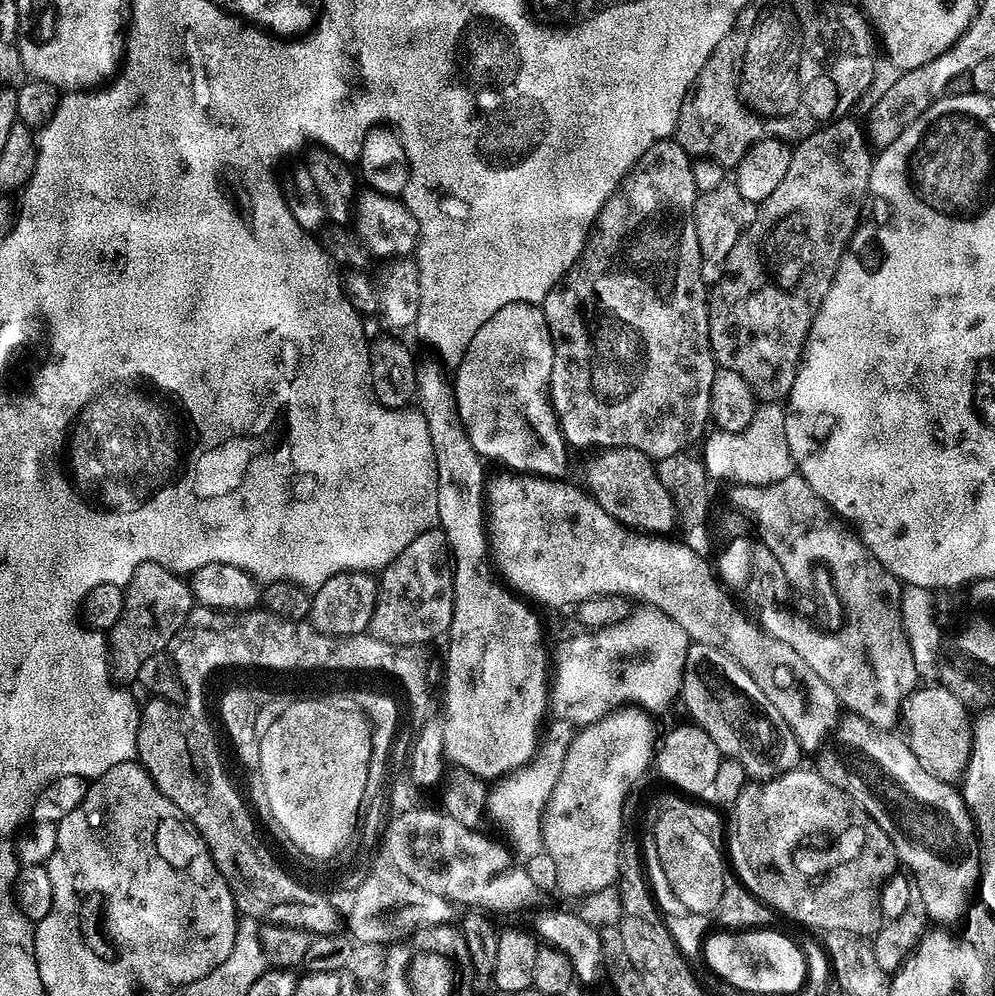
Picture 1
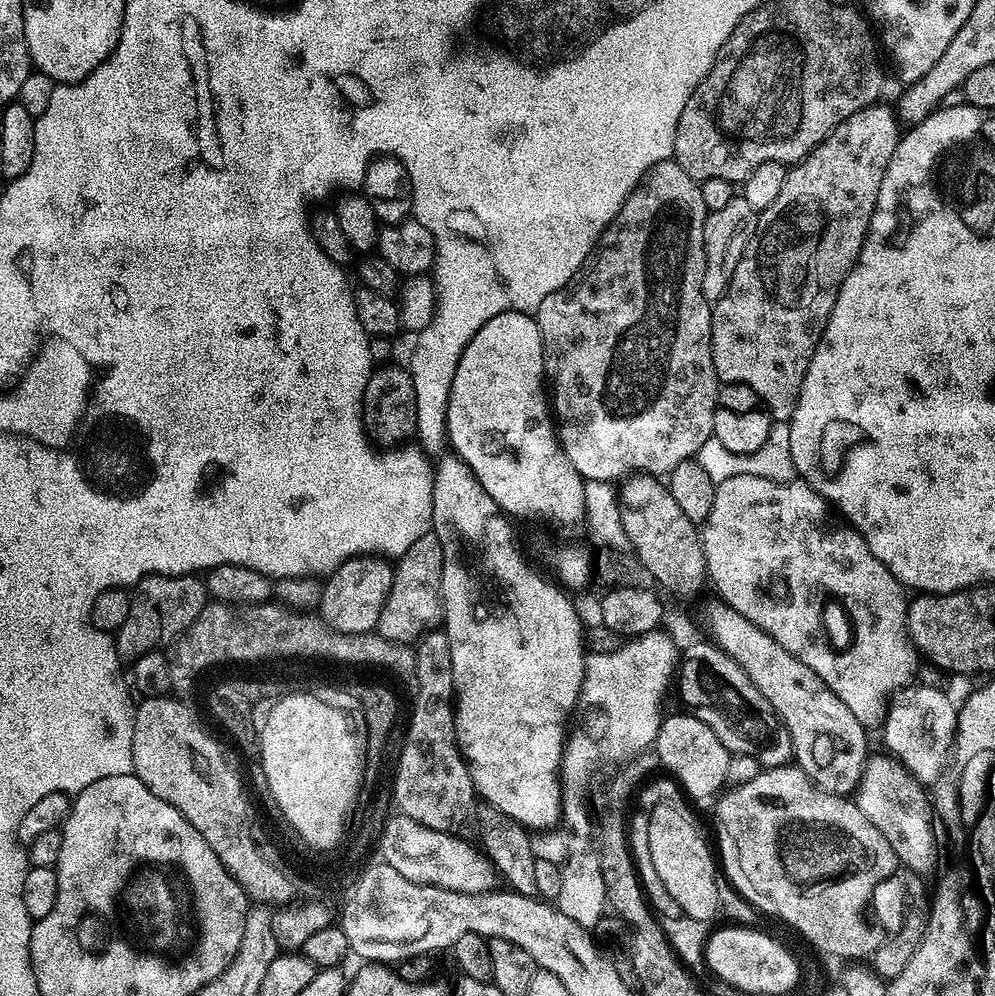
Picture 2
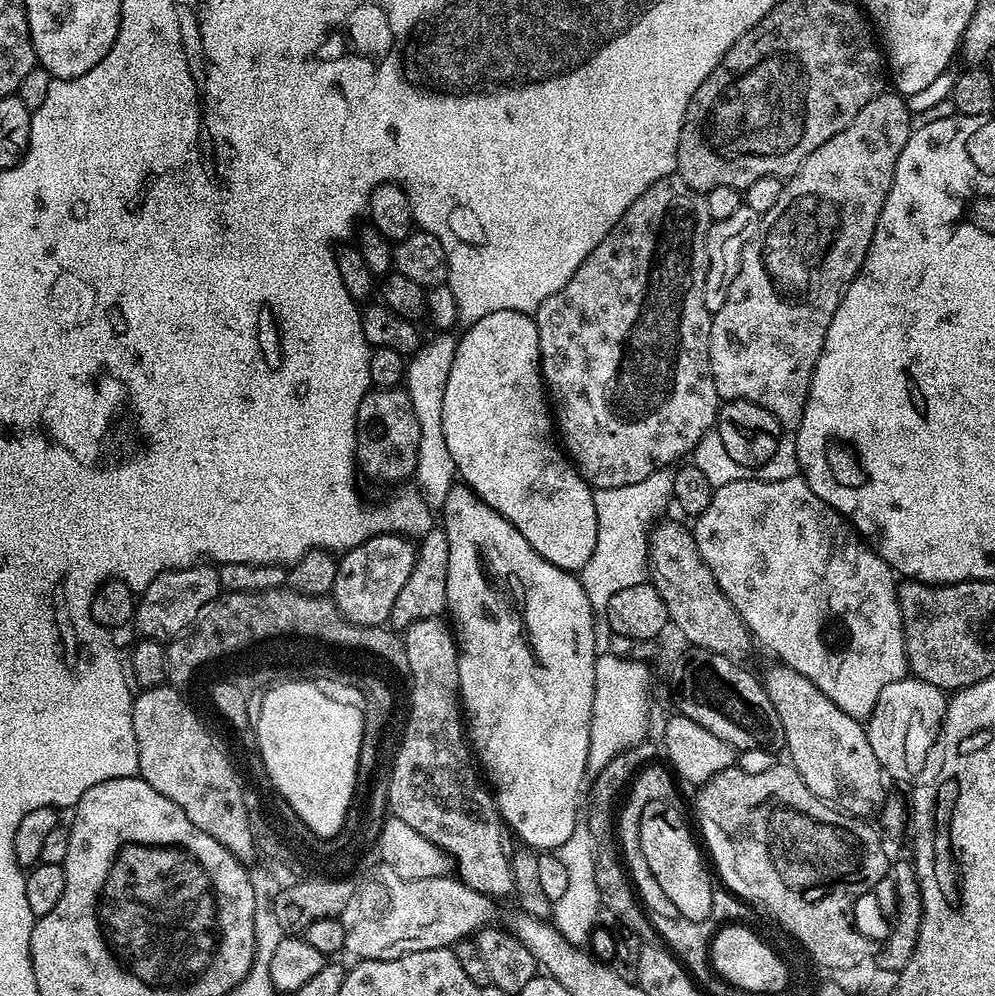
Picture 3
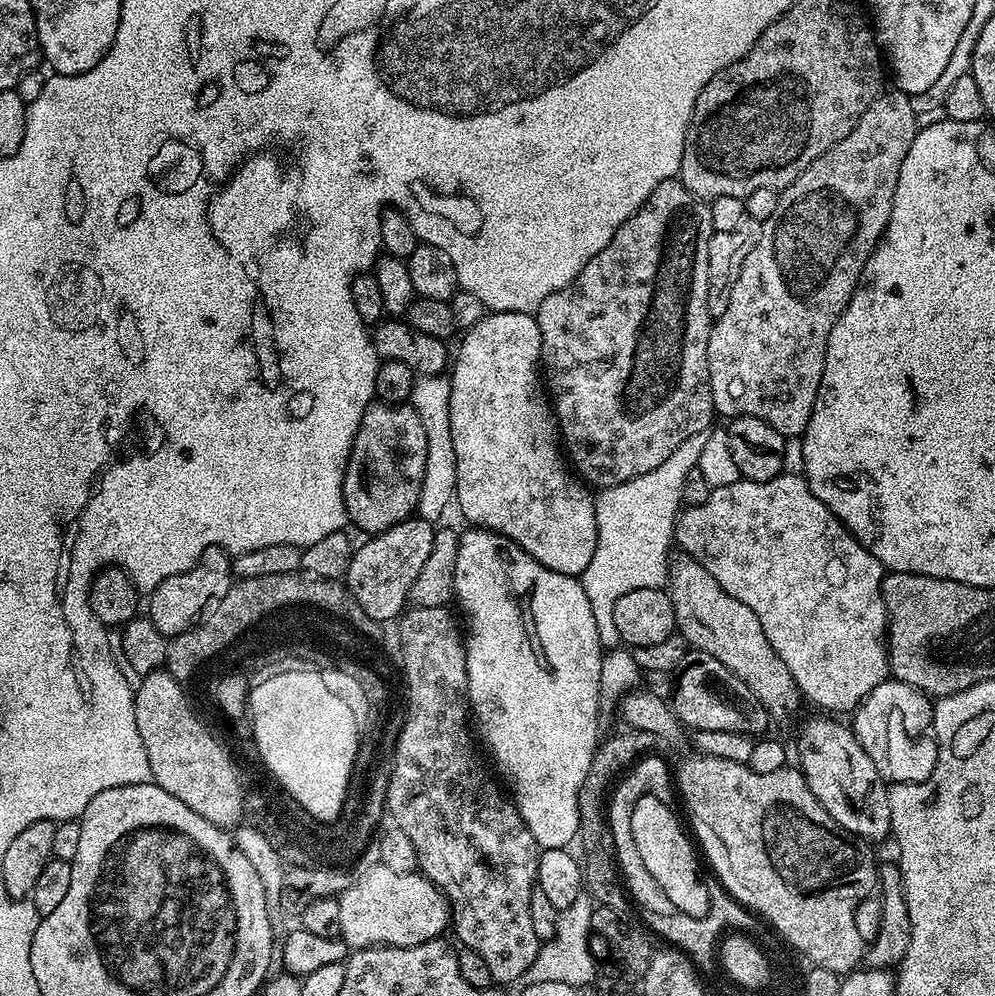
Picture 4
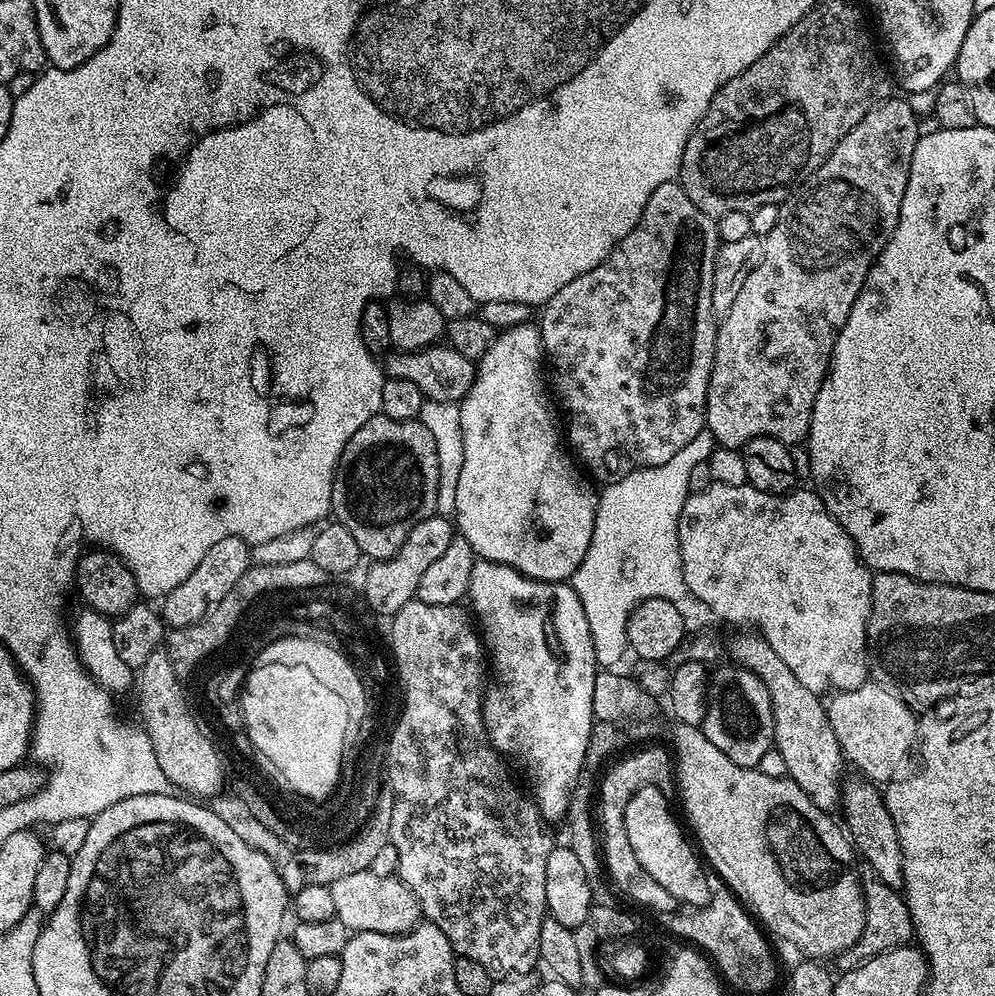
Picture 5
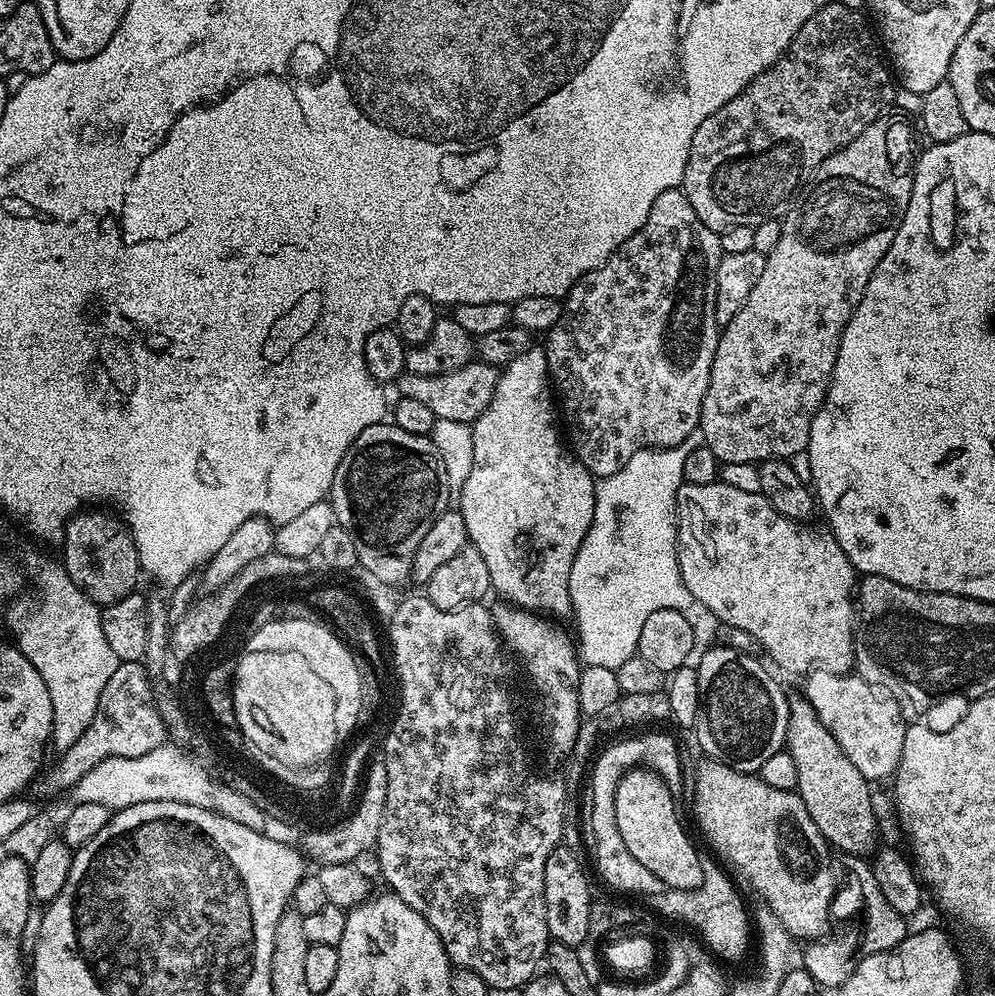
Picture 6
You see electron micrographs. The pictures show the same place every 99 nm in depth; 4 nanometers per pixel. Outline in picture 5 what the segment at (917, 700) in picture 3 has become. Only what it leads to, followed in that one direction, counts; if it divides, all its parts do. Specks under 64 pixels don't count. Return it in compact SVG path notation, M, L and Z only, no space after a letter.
M866 682L849 692L835 693L831 699L826 704L830 726L844 751L845 761L851 767L853 764L861 772L857 773L869 781L895 781L901 775L900 767L910 760L912 747L918 741L917 713L899 692L879 682Z

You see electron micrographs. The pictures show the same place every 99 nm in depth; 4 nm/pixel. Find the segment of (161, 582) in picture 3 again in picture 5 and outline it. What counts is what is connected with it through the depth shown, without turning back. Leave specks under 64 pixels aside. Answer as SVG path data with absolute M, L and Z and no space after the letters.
M227 536L222 538L222 542L214 542L214 546L206 550L202 562L198 562L194 574L190 574L186 582L163 593L162 619L165 625L169 629L185 628L203 620L219 600L226 598L226 594L230 594L230 590L238 586L238 578L242 578L242 574L246 574L246 570L252 565L252 549L242 538Z

